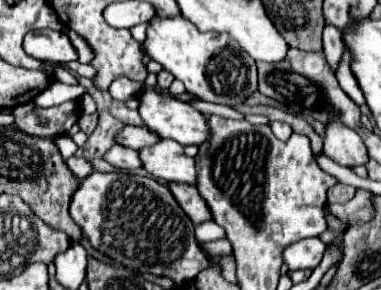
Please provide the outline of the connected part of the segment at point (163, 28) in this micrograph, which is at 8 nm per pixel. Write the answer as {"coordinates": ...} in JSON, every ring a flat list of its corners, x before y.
{"coordinates":[[184,16,176,18,152,18,146,30,144,48,152,60,162,64,176,80,184,82,186,92,216,104,236,106,258,92,256,62,230,38,230,34,200,32]]}

